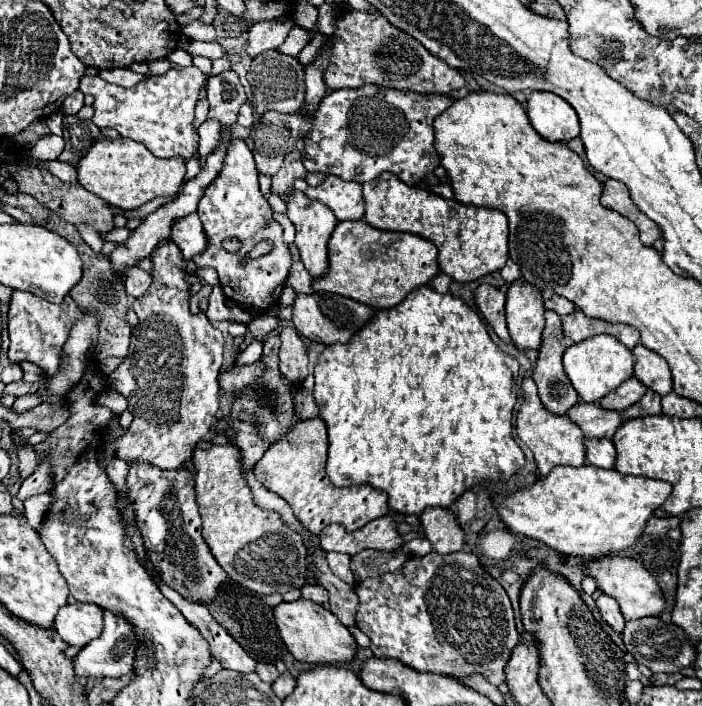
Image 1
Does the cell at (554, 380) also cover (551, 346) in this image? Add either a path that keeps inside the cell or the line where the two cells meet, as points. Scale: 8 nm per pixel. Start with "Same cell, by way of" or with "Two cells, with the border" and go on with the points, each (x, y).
Same cell, by way of (550, 363)

